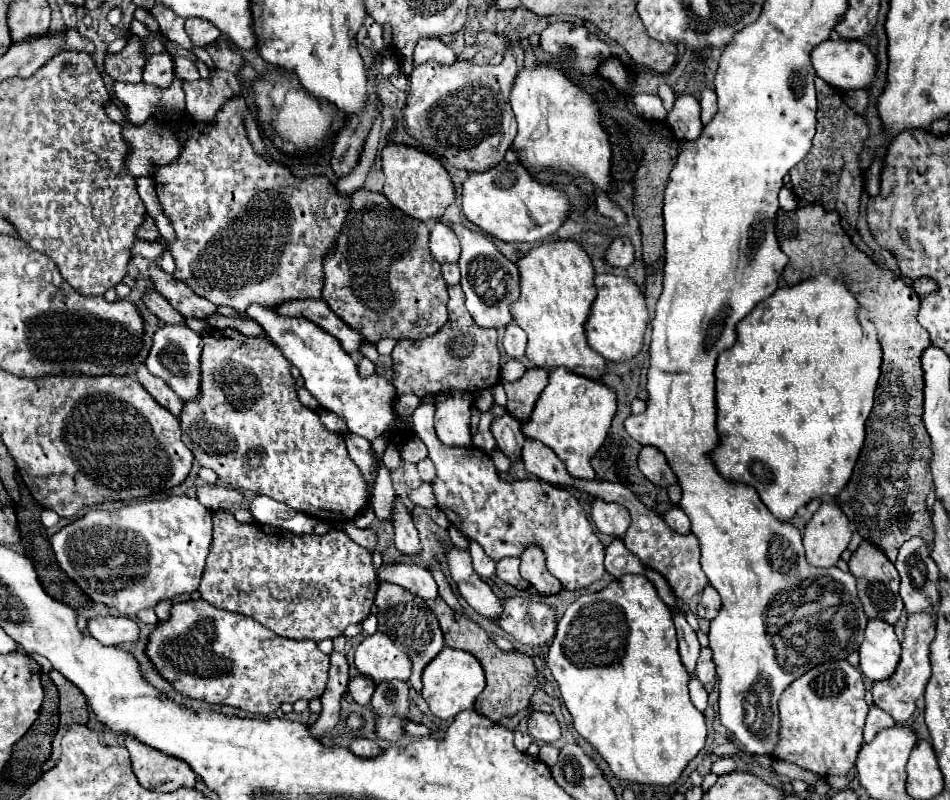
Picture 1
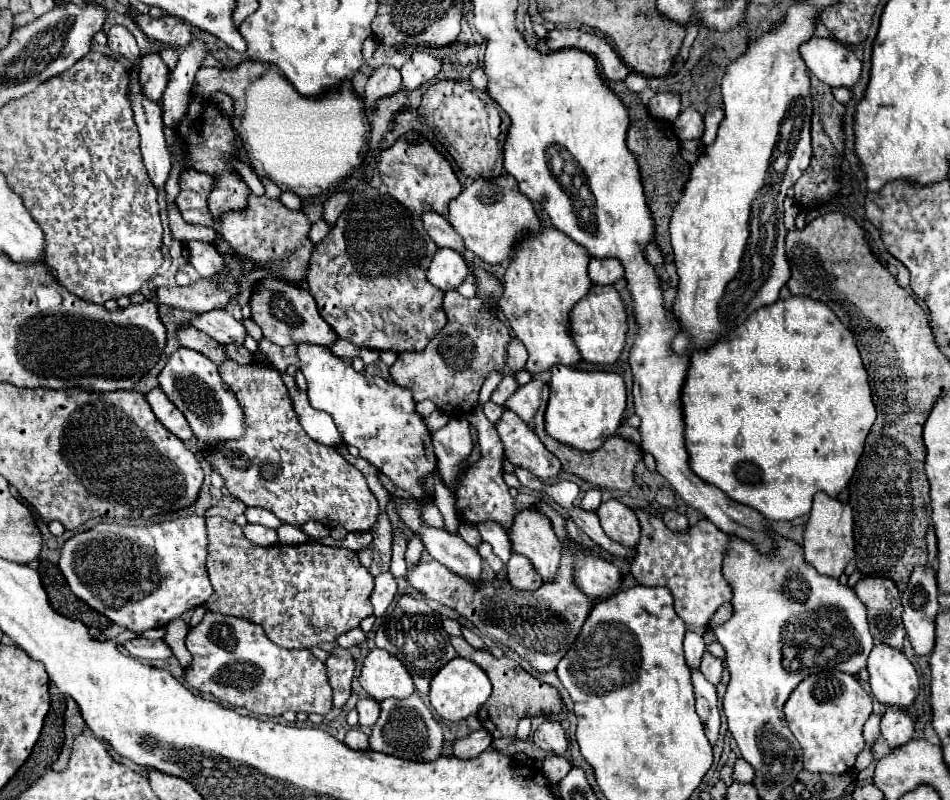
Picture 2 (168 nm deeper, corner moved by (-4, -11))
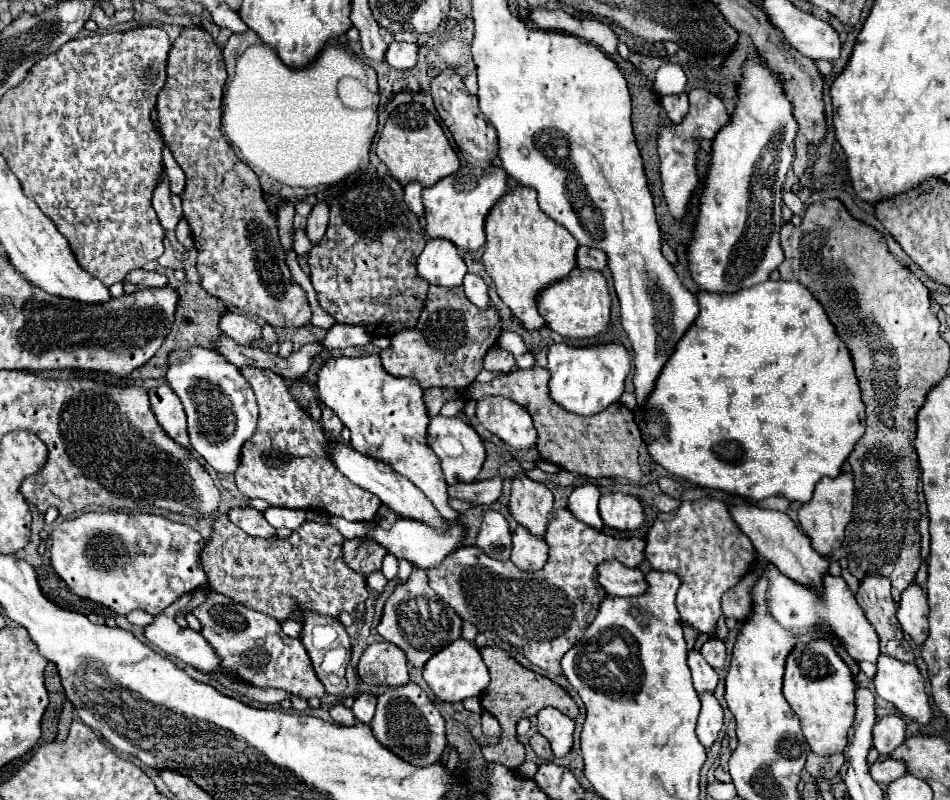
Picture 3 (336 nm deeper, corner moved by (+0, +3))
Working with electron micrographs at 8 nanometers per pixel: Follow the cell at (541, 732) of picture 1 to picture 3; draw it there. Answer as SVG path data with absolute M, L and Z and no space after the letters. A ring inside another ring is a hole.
M544 707L538 713L538 731L548 739L554 757L566 757L574 743L574 721L554 707Z

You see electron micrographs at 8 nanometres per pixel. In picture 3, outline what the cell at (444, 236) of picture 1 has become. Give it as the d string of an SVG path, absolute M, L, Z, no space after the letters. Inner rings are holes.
M430 239L426 243L416 267L428 285L440 287L460 287L466 275L466 263L458 255L456 245L442 239Z

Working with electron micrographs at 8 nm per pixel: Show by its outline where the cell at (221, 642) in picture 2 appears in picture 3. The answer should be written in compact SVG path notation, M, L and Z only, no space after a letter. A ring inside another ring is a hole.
M210 591L206 601L194 607L192 613L202 623L204 639L222 657L222 665L236 671L250 685L284 689L304 699L324 697L324 685L312 669L302 641L284 635L280 623L274 617L248 609L216 591Z

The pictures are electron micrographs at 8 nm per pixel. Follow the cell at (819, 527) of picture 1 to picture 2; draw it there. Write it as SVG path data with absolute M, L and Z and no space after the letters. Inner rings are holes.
M824 493L814 495L814 505L804 531L804 557L820 575L840 577L844 573L848 561L854 557L854 521L848 505Z

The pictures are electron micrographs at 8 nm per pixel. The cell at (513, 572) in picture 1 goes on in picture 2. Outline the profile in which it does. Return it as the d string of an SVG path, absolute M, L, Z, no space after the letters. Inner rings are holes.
M512 555L510 563L506 567L508 571L508 581L514 589L524 589L524 591L534 591L542 585L540 575L534 571L532 563L520 555Z

